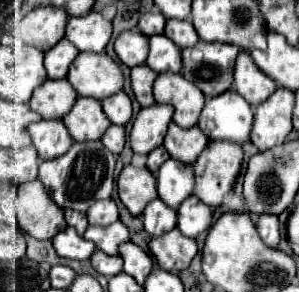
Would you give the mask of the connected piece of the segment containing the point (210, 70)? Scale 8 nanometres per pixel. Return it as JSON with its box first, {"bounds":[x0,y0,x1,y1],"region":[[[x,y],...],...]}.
{"bounds":[182,40,242,98],"region":[[[198,40],[196,46],[192,48],[184,48],[182,50],[182,76],[186,80],[190,80],[192,84],[196,84],[208,98],[218,96],[222,92],[226,92],[232,86],[232,72],[234,72],[234,60],[240,54],[242,48],[234,46],[234,44],[222,44],[222,42],[204,42]]]}

